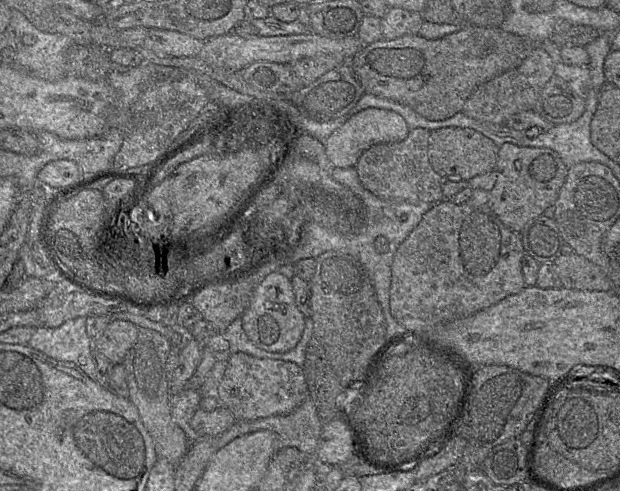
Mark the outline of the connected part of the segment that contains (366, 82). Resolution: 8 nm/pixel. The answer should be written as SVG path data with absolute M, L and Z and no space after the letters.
M464 26L456 33L433 40L420 35L381 39L364 45L349 59L349 63L365 93L407 105L429 120L445 120L463 110L465 101L479 85L520 65L533 46L526 38L506 32L500 27Z

